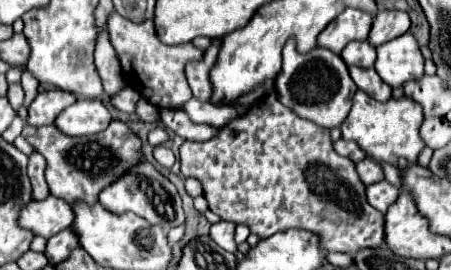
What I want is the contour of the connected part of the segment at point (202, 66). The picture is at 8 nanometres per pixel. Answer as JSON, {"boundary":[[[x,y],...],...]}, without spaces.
{"boundary":[[[222,38],[212,40],[210,48],[204,52],[204,58],[200,62],[190,62],[186,66],[186,78],[190,82],[192,94],[202,100],[210,102],[210,66],[214,66],[214,58],[218,58],[218,50],[222,48]]]}

